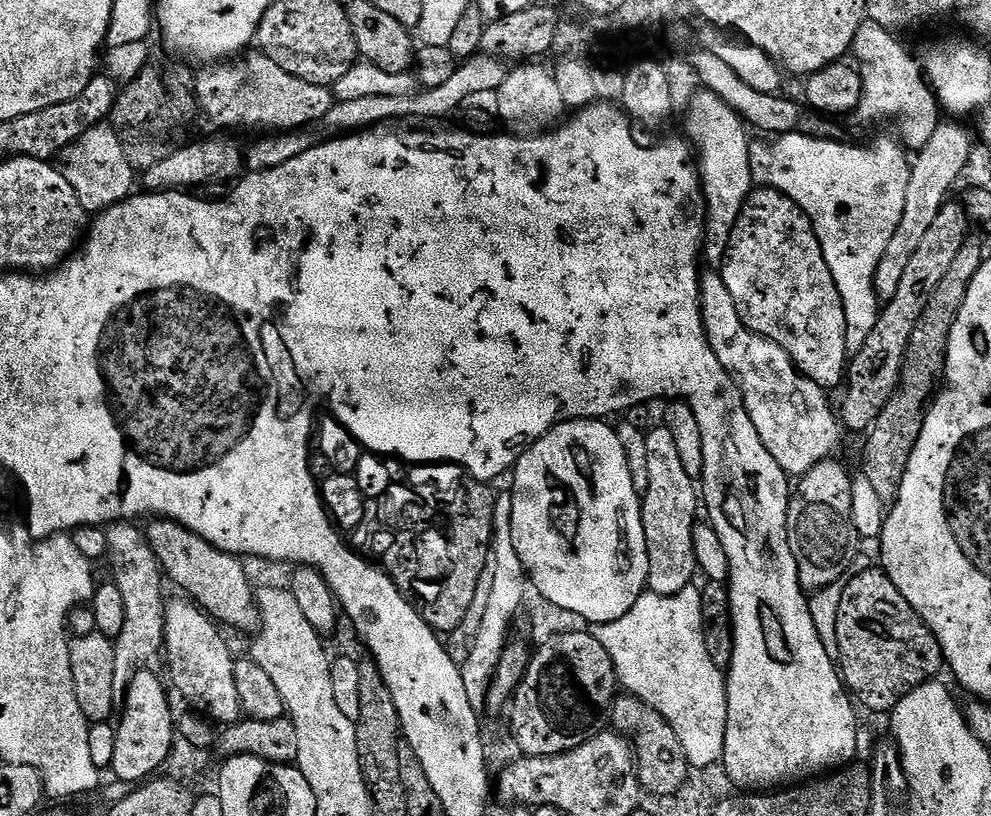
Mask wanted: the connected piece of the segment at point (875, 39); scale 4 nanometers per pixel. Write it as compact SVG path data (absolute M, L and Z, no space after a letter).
M865 19L860 24L858 32L852 43L852 56L855 65L863 80L863 96L860 99L859 106L856 107L854 118L864 124L870 124L876 120L890 118L894 120L900 132L899 139L901 143L911 151L917 152L926 146L937 126L942 122L942 110L939 101L936 99L935 92L931 89L923 73L921 63L906 50L905 46L895 33L879 26L873 20Z

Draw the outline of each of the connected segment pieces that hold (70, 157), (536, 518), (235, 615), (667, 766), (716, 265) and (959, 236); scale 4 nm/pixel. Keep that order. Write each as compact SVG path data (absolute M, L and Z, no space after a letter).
M105 122L86 130L82 138L75 140L60 153L58 167L66 182L74 186L74 194L78 194L78 202L82 202L85 213L99 214L133 195L134 169L130 162L126 162L122 142L118 142L118 134L114 134L111 123Z
M600 418L595 420L565 420L555 424L538 442L534 442L531 448L527 448L523 452L510 476L512 479L510 499L513 508L513 544L527 576L538 586L544 598L548 598L554 605L562 606L565 610L574 610L575 613L582 614L582 617L588 620L589 625L605 624L622 618L622 614L626 614L630 610L630 606L634 606L634 602L638 602L640 595L646 591L648 583L646 534L642 530L642 510L640 509L642 497L636 493L634 488L634 478L631 477L626 450L623 449L622 442L619 441L617 429L612 424L611 426L608 424L611 423Z
M156 518L149 524L152 525L146 528L148 544L158 558L160 571L184 591L181 593L185 597L199 604L221 625L229 624L230 627L249 634L259 632L260 607L256 605L256 592L248 581L248 572L240 565L243 564L241 557L218 550L210 542L206 542L206 538L167 518Z
M631 694L617 695L612 702L611 727L617 733L634 739L636 773L640 778L641 789L649 796L676 795L690 779L690 765L678 734L646 702Z
M707 90L699 91L693 94L692 101L688 104L687 135L698 157L700 183L704 186L706 243L702 256L709 269L720 270L724 266L724 255L730 234L738 222L738 214L754 187L750 170L752 144L748 140L749 129L744 119L730 106L726 106L726 102L718 98L718 94Z
M963 203L944 204L934 217L934 223L922 237L918 250L914 250L914 258L910 258L906 271L902 273L902 282L894 298L890 298L881 307L878 322L874 322L874 330L870 330L870 338L866 338L862 350L855 353L847 365L844 405L838 408L843 427L847 431L849 428L852 432L863 433L871 429L878 414L882 414L886 402L890 402L896 392L896 387L900 385L904 355L910 346L910 334L914 334L914 326L918 323L918 318L922 318L922 310L926 310L930 294L934 294L938 282L942 282L942 274L946 274L950 262L954 262L954 257L958 255L958 250L962 250L969 235L968 226L970 227L970 219Z

